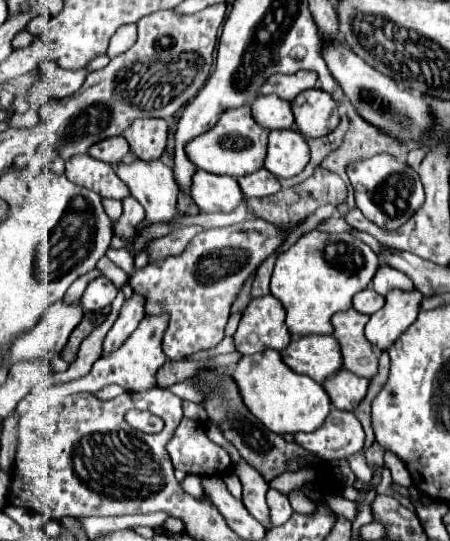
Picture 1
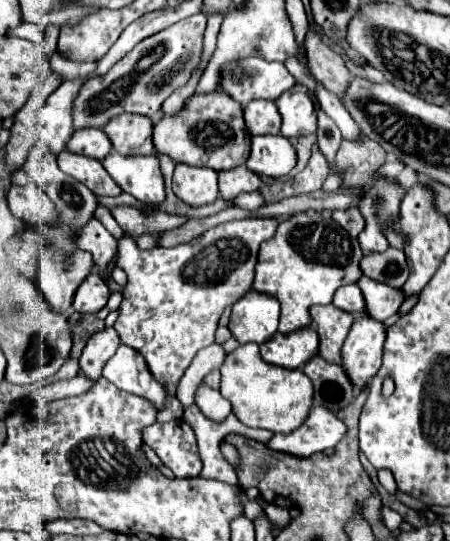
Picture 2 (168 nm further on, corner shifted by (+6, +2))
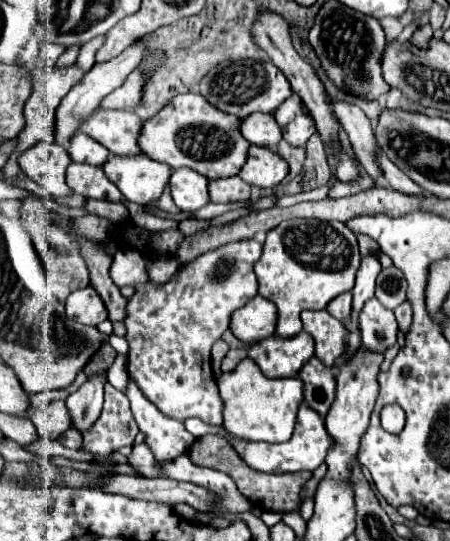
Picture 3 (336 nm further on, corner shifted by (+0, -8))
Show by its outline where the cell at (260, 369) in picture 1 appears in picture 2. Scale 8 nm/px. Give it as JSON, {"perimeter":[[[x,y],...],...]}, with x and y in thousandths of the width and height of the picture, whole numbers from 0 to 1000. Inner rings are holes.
{"perimeter":[[[571,634],[531,638],[518,652],[500,660],[491,678],[491,730],[513,741],[518,763],[549,789],[580,789],[607,800],[647,800],[656,797],[696,749],[696,708],[687,697],[660,682],[633,682],[598,675],[584,667]]]}

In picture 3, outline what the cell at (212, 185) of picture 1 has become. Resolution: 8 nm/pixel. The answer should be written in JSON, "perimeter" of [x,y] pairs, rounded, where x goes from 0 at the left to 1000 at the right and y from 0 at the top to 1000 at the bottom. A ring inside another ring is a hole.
{"perimeter":[[[389,312],[376,342],[384,372],[402,390],[429,394],[464,375],[464,335],[424,312]]]}

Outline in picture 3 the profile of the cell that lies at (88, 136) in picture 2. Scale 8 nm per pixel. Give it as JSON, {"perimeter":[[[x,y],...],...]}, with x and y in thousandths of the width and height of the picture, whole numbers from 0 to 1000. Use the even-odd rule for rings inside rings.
{"perimeter":[[[180,242],[162,246],[149,279],[167,301],[198,301],[198,305],[224,305],[242,290],[242,279],[224,264],[216,264],[211,257],[202,257]]]}

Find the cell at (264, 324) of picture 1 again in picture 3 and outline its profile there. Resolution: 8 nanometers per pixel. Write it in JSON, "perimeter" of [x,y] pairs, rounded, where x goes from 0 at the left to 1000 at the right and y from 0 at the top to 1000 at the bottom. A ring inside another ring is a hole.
{"perimeter":[[[567,545],[558,556],[549,556],[536,571],[527,571],[513,582],[509,608],[527,627],[558,638],[589,623],[602,623],[611,616],[611,597],[616,597],[611,564],[598,553]]]}

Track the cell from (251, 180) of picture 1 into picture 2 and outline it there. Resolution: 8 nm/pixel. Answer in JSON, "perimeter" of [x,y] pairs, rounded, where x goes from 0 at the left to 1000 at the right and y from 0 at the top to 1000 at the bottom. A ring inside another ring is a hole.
{"perimeter":[[[544,305],[487,320],[487,349],[496,368],[522,368],[531,357],[576,353],[580,342],[584,342],[580,327],[558,320]]]}

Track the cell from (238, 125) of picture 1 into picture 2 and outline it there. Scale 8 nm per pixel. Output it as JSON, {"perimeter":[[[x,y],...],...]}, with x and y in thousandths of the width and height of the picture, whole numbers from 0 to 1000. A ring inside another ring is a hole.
{"perimeter":[[[496,168],[456,176],[433,172],[411,190],[402,209],[389,216],[358,216],[340,235],[340,264],[353,283],[376,287],[389,301],[447,305],[473,316],[544,305],[558,275],[540,220],[540,198]]]}

